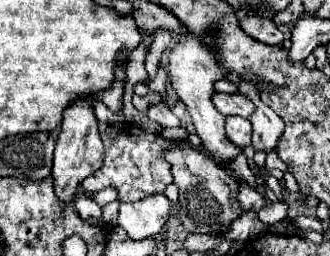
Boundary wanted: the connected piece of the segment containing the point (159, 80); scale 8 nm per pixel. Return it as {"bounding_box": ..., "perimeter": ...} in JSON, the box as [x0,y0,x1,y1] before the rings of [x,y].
{"bounding_box":[148,68,166,92],"perimeter":[[[158,68],[156,76],[148,80],[148,88],[156,90],[156,92],[164,92],[164,88],[166,88],[166,70],[164,68]]]}

